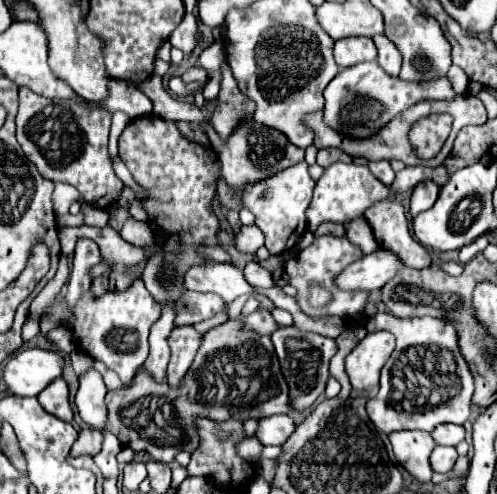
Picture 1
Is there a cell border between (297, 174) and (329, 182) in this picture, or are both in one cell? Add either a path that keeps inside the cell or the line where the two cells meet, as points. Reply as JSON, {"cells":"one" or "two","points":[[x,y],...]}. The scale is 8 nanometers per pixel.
{"cells":"two","points":[[308,230],[308,220],[306,219],[306,211],[308,210],[308,207],[310,206],[313,197],[313,192],[316,186],[315,181]]}

